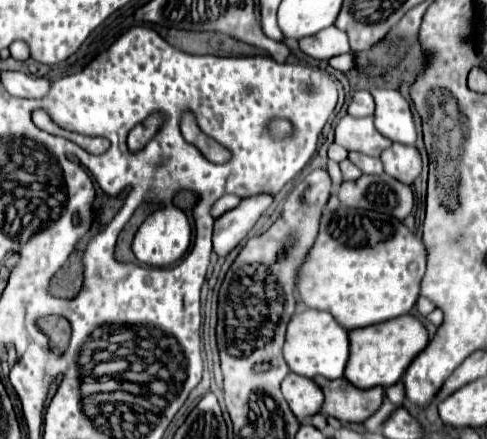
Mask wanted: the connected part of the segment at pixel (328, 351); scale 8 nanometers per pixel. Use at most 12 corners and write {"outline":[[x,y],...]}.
{"outline":[[326,311],[294,313],[284,359],[302,377],[342,377],[348,331]]}

